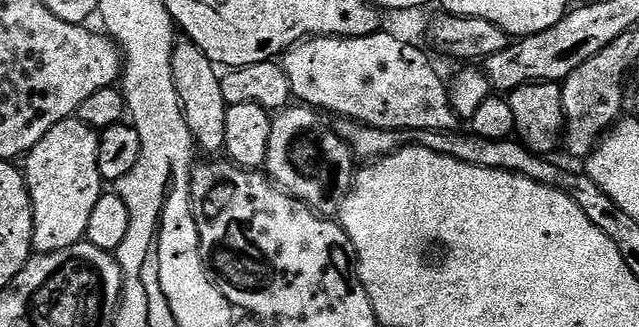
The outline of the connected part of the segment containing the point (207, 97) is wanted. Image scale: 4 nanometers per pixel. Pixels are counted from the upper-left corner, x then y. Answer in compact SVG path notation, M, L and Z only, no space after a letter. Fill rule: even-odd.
M182 39L172 51L171 71L183 106L184 120L193 142L206 153L220 153L225 145L228 106L222 95L221 76L213 64L192 42Z

